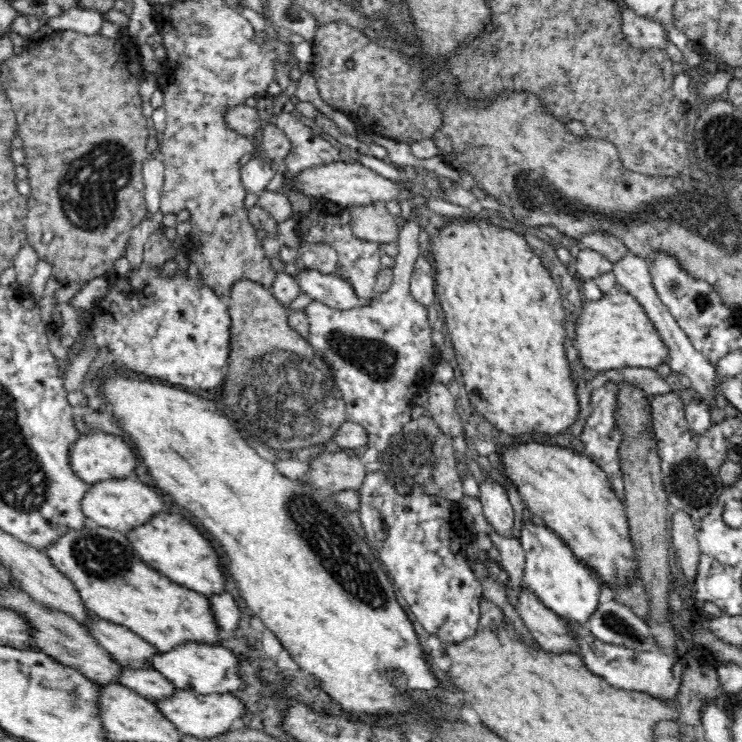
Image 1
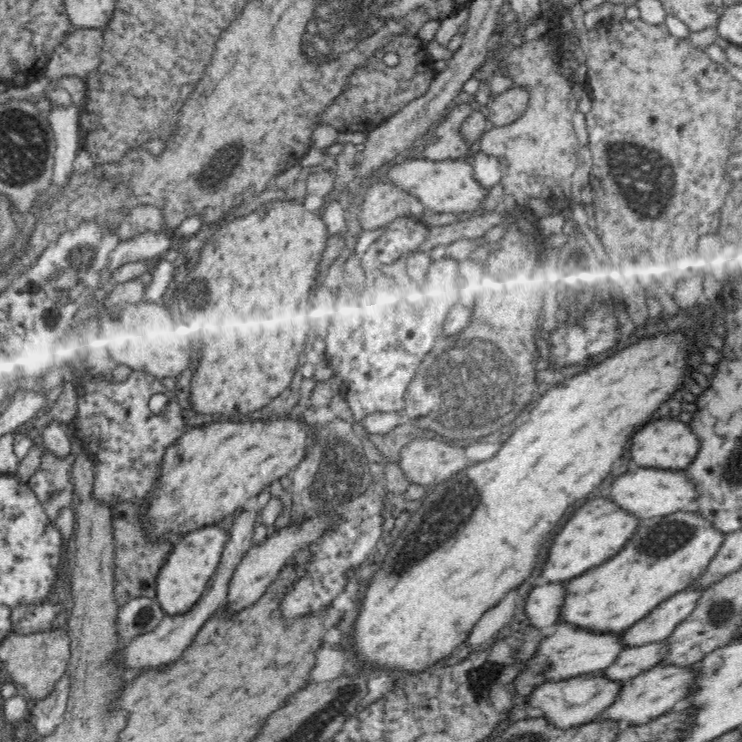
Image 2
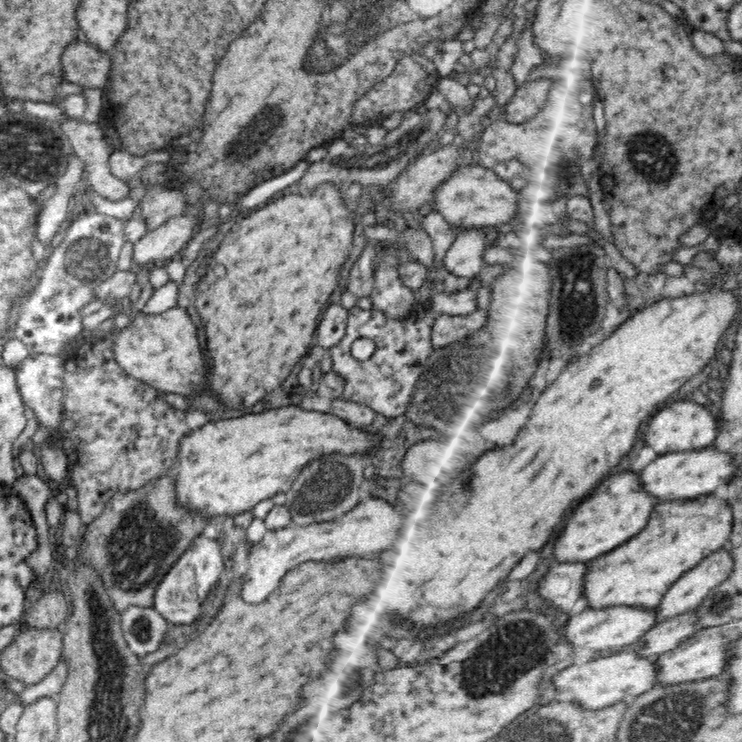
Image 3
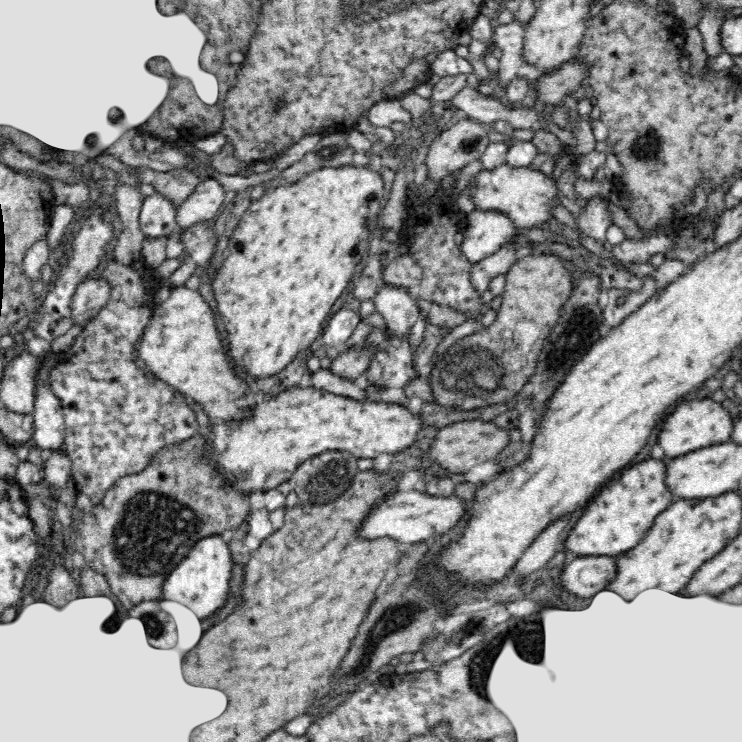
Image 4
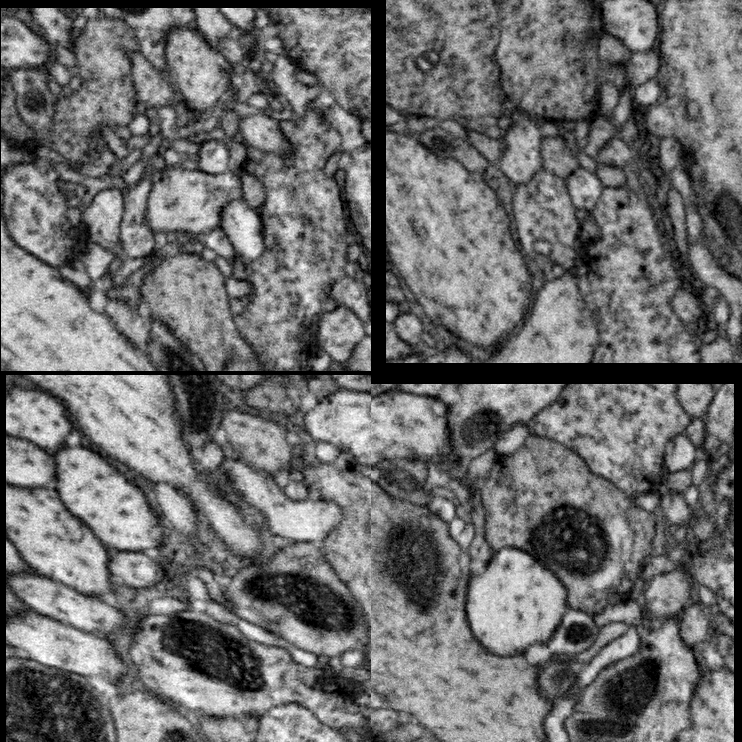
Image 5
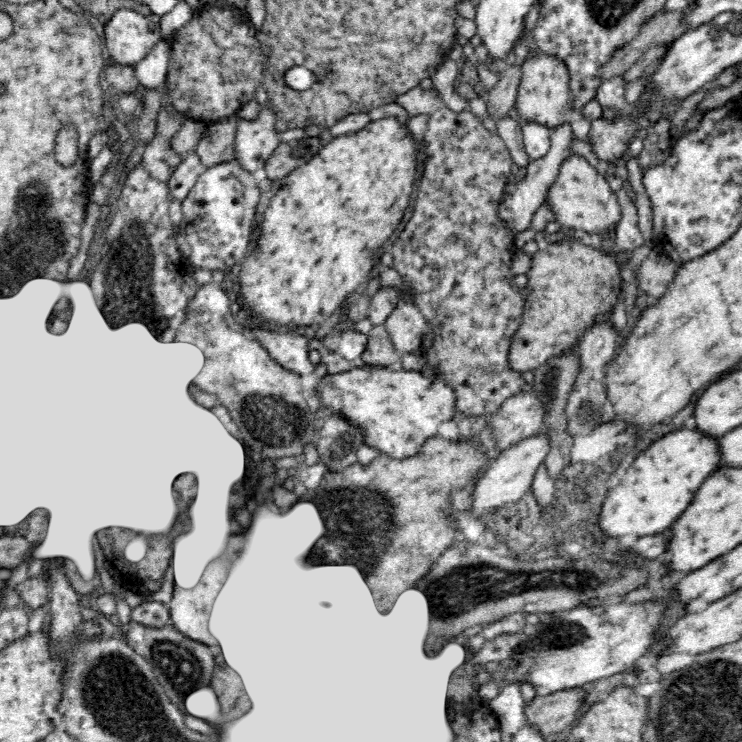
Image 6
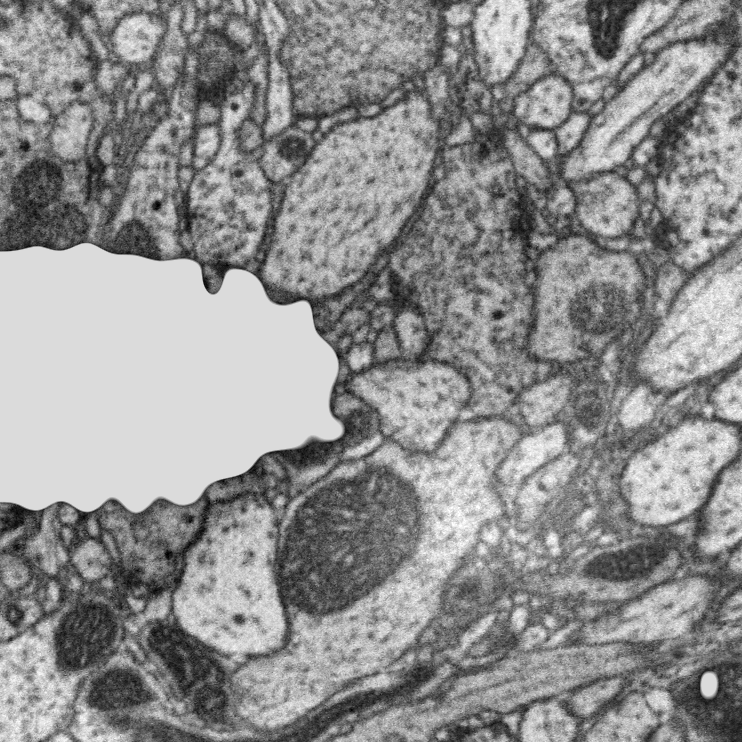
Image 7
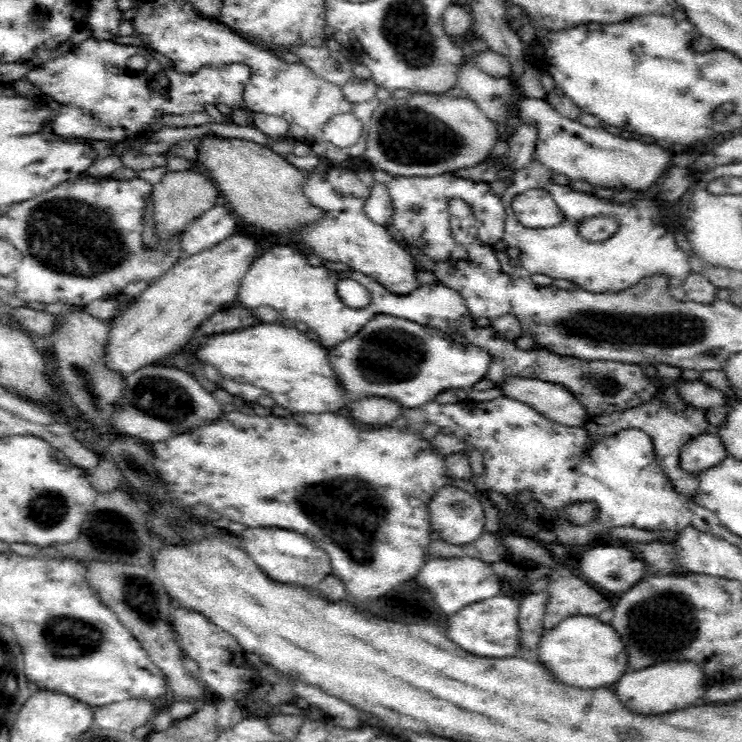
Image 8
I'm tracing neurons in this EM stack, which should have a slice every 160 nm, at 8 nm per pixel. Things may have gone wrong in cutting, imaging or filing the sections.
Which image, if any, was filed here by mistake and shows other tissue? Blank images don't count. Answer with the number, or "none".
8

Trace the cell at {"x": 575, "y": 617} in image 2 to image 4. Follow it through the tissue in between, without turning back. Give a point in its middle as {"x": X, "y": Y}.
{"x": 690, "y": 532}

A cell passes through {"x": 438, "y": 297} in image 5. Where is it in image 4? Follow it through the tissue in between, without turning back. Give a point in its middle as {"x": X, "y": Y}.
{"x": 288, "y": 261}

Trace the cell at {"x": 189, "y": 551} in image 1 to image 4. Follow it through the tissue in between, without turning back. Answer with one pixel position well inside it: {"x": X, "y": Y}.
{"x": 614, "y": 524}

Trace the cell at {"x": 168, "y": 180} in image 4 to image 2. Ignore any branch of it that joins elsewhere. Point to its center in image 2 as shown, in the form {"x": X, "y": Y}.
{"x": 144, "y": 219}

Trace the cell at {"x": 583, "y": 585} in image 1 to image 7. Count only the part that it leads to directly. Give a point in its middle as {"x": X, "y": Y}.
{"x": 228, "y": 598}

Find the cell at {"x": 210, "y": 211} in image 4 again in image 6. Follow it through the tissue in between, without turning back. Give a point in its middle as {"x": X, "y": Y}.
{"x": 254, "y": 141}

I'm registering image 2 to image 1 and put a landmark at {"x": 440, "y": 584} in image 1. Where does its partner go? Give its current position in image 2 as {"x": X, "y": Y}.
{"x": 307, "y": 583}

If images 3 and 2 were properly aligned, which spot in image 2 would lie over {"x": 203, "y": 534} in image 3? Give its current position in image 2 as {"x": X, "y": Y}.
{"x": 212, "y": 526}

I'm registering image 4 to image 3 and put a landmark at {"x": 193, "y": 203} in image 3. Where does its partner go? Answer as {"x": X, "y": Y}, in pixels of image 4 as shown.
{"x": 196, "y": 196}

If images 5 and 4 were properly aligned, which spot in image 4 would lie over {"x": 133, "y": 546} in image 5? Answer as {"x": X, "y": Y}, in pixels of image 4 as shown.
{"x": 613, "y": 543}

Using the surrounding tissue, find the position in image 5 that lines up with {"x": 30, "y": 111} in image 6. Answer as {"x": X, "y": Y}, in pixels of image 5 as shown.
{"x": 725, "y": 102}

